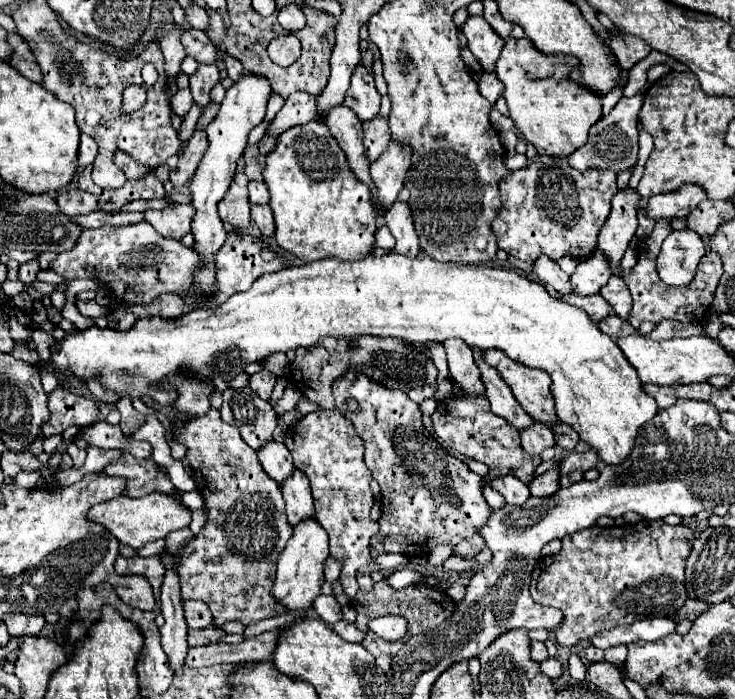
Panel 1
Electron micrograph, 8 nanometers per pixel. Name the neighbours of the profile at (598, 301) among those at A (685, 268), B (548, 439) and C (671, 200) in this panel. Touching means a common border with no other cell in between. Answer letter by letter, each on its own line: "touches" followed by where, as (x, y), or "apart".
A: apart
B: apart
C: apart

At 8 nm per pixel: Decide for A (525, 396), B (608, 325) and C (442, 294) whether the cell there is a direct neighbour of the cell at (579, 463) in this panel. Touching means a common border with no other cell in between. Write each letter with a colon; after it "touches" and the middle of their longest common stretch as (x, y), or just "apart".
A: apart
B: apart
C: touches (598, 455)

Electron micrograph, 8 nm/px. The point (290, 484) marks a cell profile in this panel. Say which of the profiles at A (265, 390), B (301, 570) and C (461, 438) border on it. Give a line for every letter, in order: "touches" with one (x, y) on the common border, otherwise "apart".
A: apart
B: touches (303, 519)
C: apart

